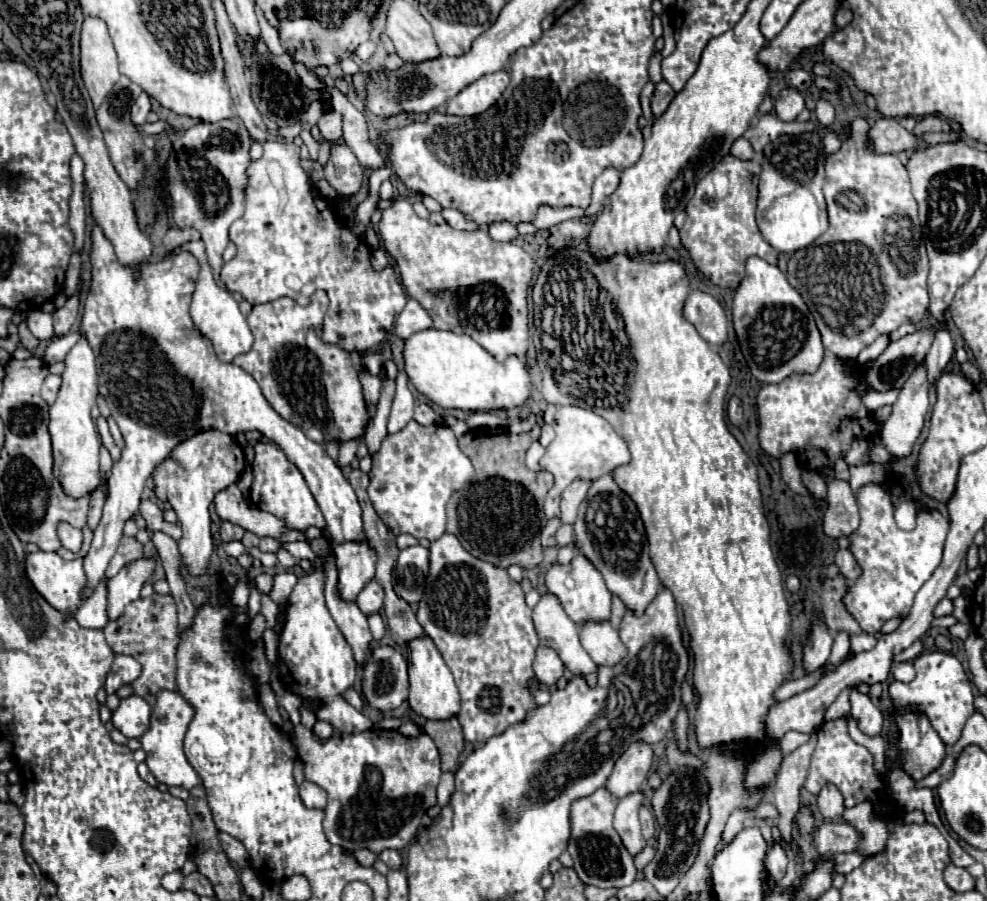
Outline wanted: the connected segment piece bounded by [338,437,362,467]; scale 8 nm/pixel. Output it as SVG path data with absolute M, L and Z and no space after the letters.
M360 437L360 439L350 439L348 443L342 443L342 445L340 445L340 457L338 457L338 465L340 465L340 467L350 465L350 463L354 461L356 449L358 449L358 443L360 443L360 441L362 441L362 437Z

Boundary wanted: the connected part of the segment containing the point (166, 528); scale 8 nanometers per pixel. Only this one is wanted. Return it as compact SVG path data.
M144 499L144 501L140 503L140 515L144 517L146 527L148 527L150 531L164 531L164 533L168 533L170 537L174 537L176 541L180 539L182 529L180 529L178 525L166 523L166 521L162 519L162 509L158 509L158 505L156 505L154 501Z

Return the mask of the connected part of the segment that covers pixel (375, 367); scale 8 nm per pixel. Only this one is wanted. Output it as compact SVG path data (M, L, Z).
M382 353L364 354L362 355L361 360L364 361L364 367L366 367L372 375L376 376L380 371L380 367L382 367L382 363L384 363Z

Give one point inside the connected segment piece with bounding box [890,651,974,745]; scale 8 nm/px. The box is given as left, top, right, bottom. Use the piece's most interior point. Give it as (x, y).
(941, 689)

